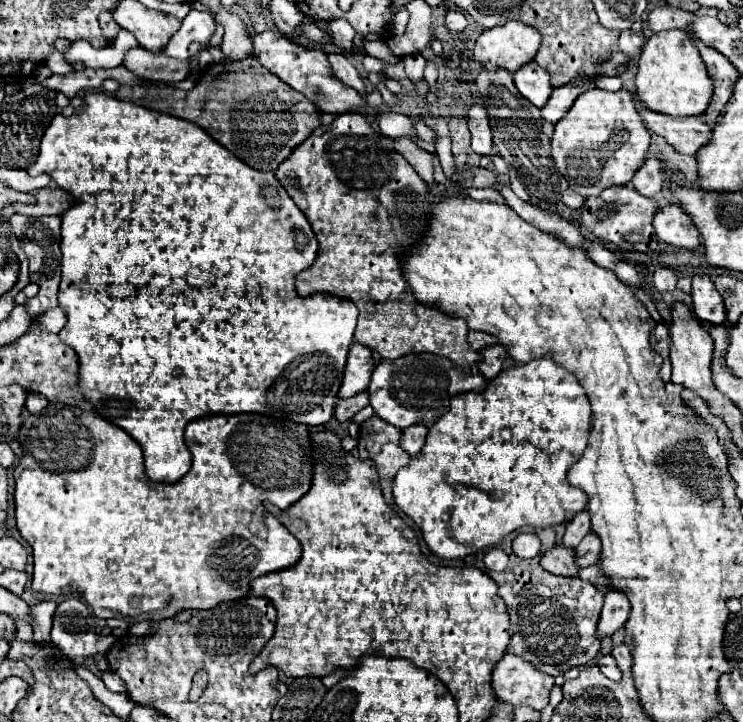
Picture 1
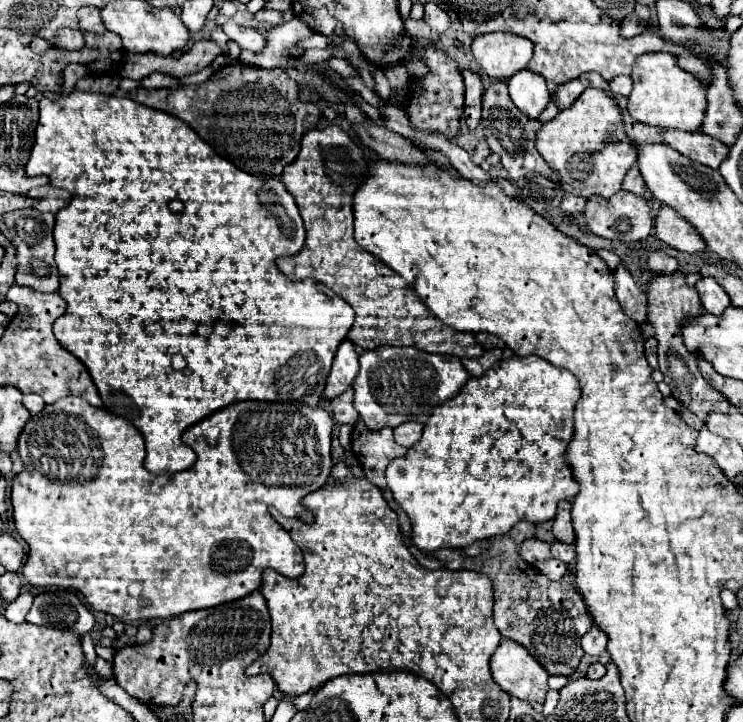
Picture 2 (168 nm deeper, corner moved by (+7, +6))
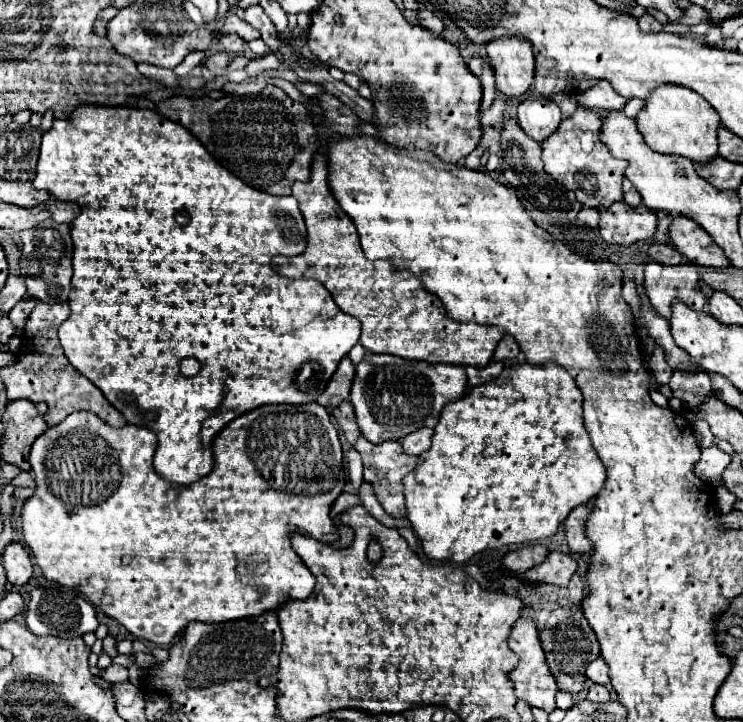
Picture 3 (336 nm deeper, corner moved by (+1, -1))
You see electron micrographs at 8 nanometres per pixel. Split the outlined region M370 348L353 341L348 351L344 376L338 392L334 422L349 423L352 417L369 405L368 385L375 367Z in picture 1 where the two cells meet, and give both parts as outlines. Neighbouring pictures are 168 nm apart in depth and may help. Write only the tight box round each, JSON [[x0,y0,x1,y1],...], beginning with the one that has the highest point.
[[338,341,375,399],[334,391,369,423]]

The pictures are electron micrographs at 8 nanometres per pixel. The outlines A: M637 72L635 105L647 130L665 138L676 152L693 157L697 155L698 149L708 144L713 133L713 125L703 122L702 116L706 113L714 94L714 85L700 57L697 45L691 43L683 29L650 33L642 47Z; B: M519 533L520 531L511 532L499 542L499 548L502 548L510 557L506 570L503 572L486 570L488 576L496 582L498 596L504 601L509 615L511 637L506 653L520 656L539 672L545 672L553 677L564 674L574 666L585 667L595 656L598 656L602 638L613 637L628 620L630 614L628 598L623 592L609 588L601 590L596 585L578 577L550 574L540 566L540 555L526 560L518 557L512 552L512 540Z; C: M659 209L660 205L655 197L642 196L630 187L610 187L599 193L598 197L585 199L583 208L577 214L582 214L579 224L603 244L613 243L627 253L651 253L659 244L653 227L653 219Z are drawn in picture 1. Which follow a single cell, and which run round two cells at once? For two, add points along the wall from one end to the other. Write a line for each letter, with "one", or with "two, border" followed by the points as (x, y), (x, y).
A: two, border (636, 100), (639, 100), (652, 111), (665, 113), (670, 116), (701, 117)
B: two, border (604, 590), (604, 599), (594, 632), (600, 640)
C: one

